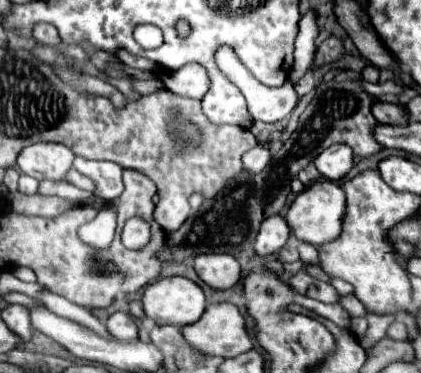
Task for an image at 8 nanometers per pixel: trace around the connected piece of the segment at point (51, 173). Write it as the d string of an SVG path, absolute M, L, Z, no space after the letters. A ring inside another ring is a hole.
M33 143L25 147L17 157L21 173L43 179L63 179L73 165L73 151L61 143Z

